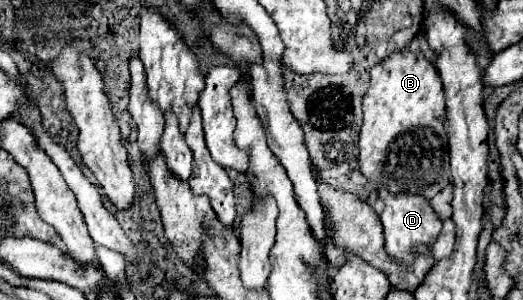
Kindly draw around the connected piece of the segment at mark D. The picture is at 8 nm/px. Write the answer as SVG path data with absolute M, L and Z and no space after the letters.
M379 188L379 200L385 204L381 212L381 222L385 230L385 248L387 252L391 252L395 260L411 262L415 258L411 248L419 244L427 244L429 248L433 246L433 238L437 238L437 234L441 232L441 220L437 218L431 204L423 200L423 196L415 196L409 192L391 194L387 188Z

